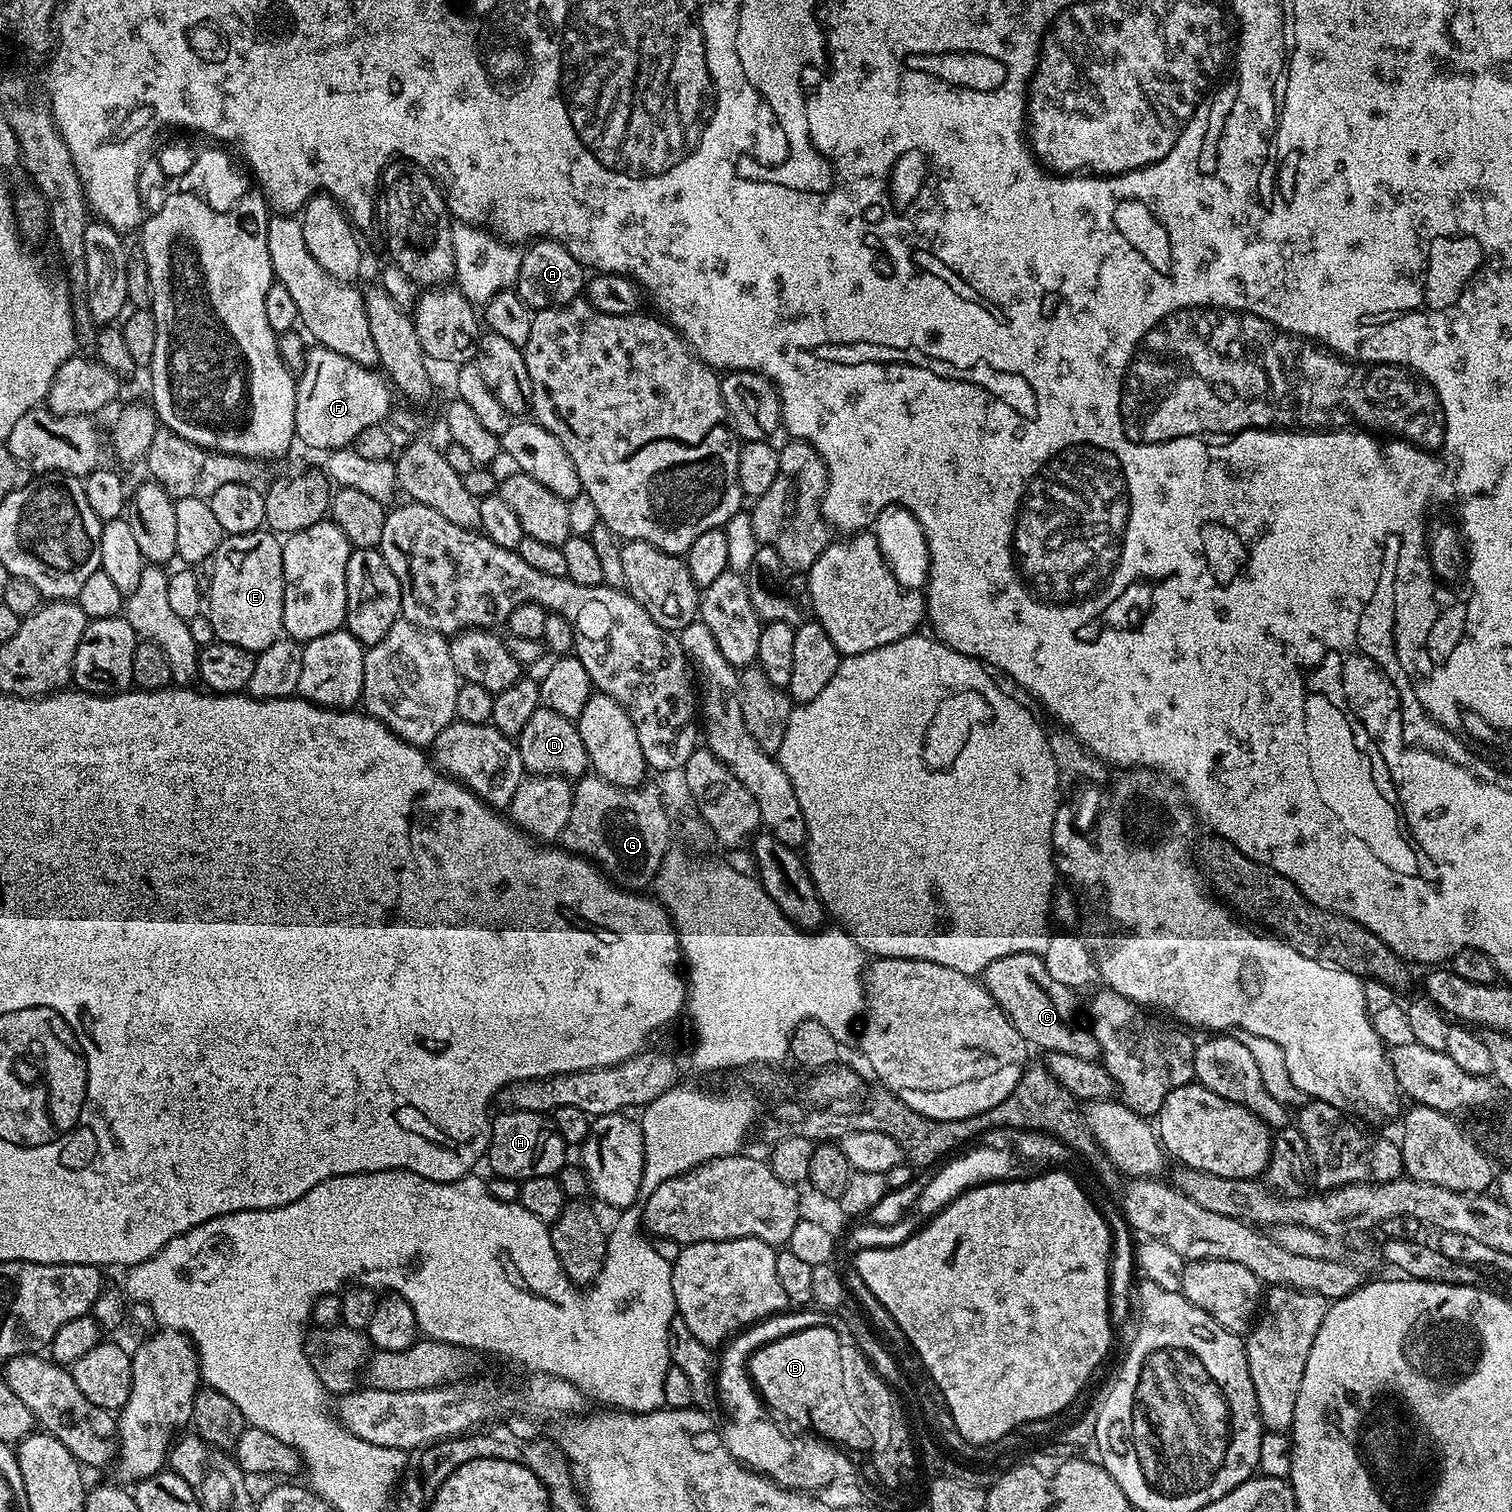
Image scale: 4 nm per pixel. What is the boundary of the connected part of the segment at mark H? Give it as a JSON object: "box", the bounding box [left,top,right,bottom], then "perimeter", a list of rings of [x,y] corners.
{"box":[486,1110,566,1182],"perimeter":[[[505,1110],[500,1117],[492,1120],[492,1137],[488,1139],[486,1164],[492,1167],[493,1177],[501,1176],[517,1182],[530,1178],[542,1178],[543,1176],[556,1176],[566,1163],[564,1151],[566,1145],[563,1138],[553,1128],[552,1121],[547,1115],[538,1112],[517,1110]]]}

